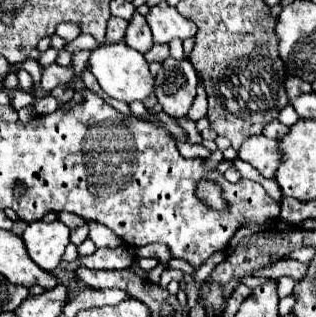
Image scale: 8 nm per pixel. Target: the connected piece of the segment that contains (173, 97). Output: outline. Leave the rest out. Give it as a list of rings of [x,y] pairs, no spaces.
[[[168,57],[162,63],[160,73],[156,75],[156,99],[158,99],[158,103],[162,105],[162,109],[168,115],[186,117],[190,107],[192,107],[192,103],[194,103],[194,97],[196,97],[196,85],[198,85],[198,77],[196,77],[196,71],[194,71],[192,63],[188,59],[176,61],[176,59]]]

